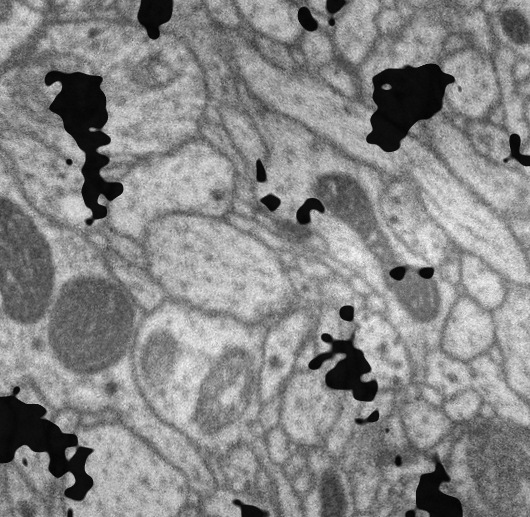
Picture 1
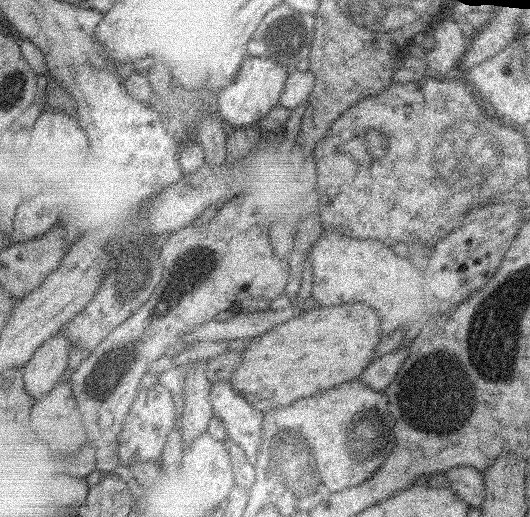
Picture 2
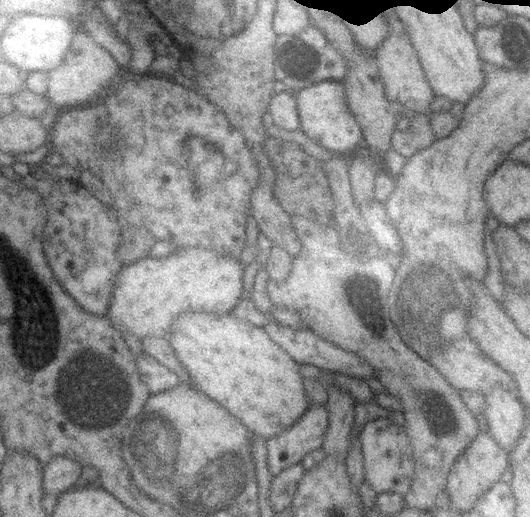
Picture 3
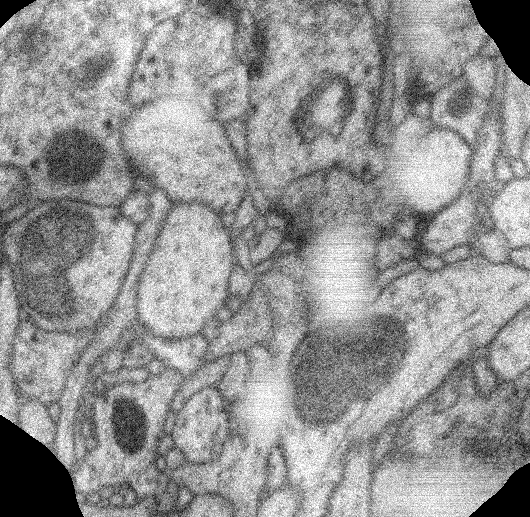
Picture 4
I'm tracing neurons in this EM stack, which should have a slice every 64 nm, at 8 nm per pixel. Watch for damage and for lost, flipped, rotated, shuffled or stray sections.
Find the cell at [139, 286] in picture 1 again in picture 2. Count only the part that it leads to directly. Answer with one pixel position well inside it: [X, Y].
[377, 374]

